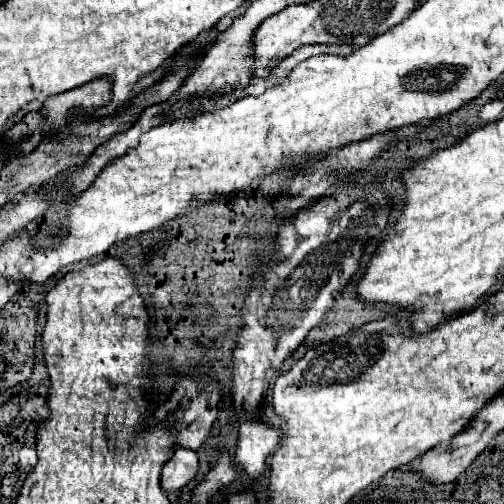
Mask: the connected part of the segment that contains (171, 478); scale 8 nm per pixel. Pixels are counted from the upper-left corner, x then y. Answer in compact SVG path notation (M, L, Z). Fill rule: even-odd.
M176 447L174 455L162 467L160 487L164 491L178 491L190 479L194 479L196 471L198 471L198 457L196 457L196 453L192 449Z

